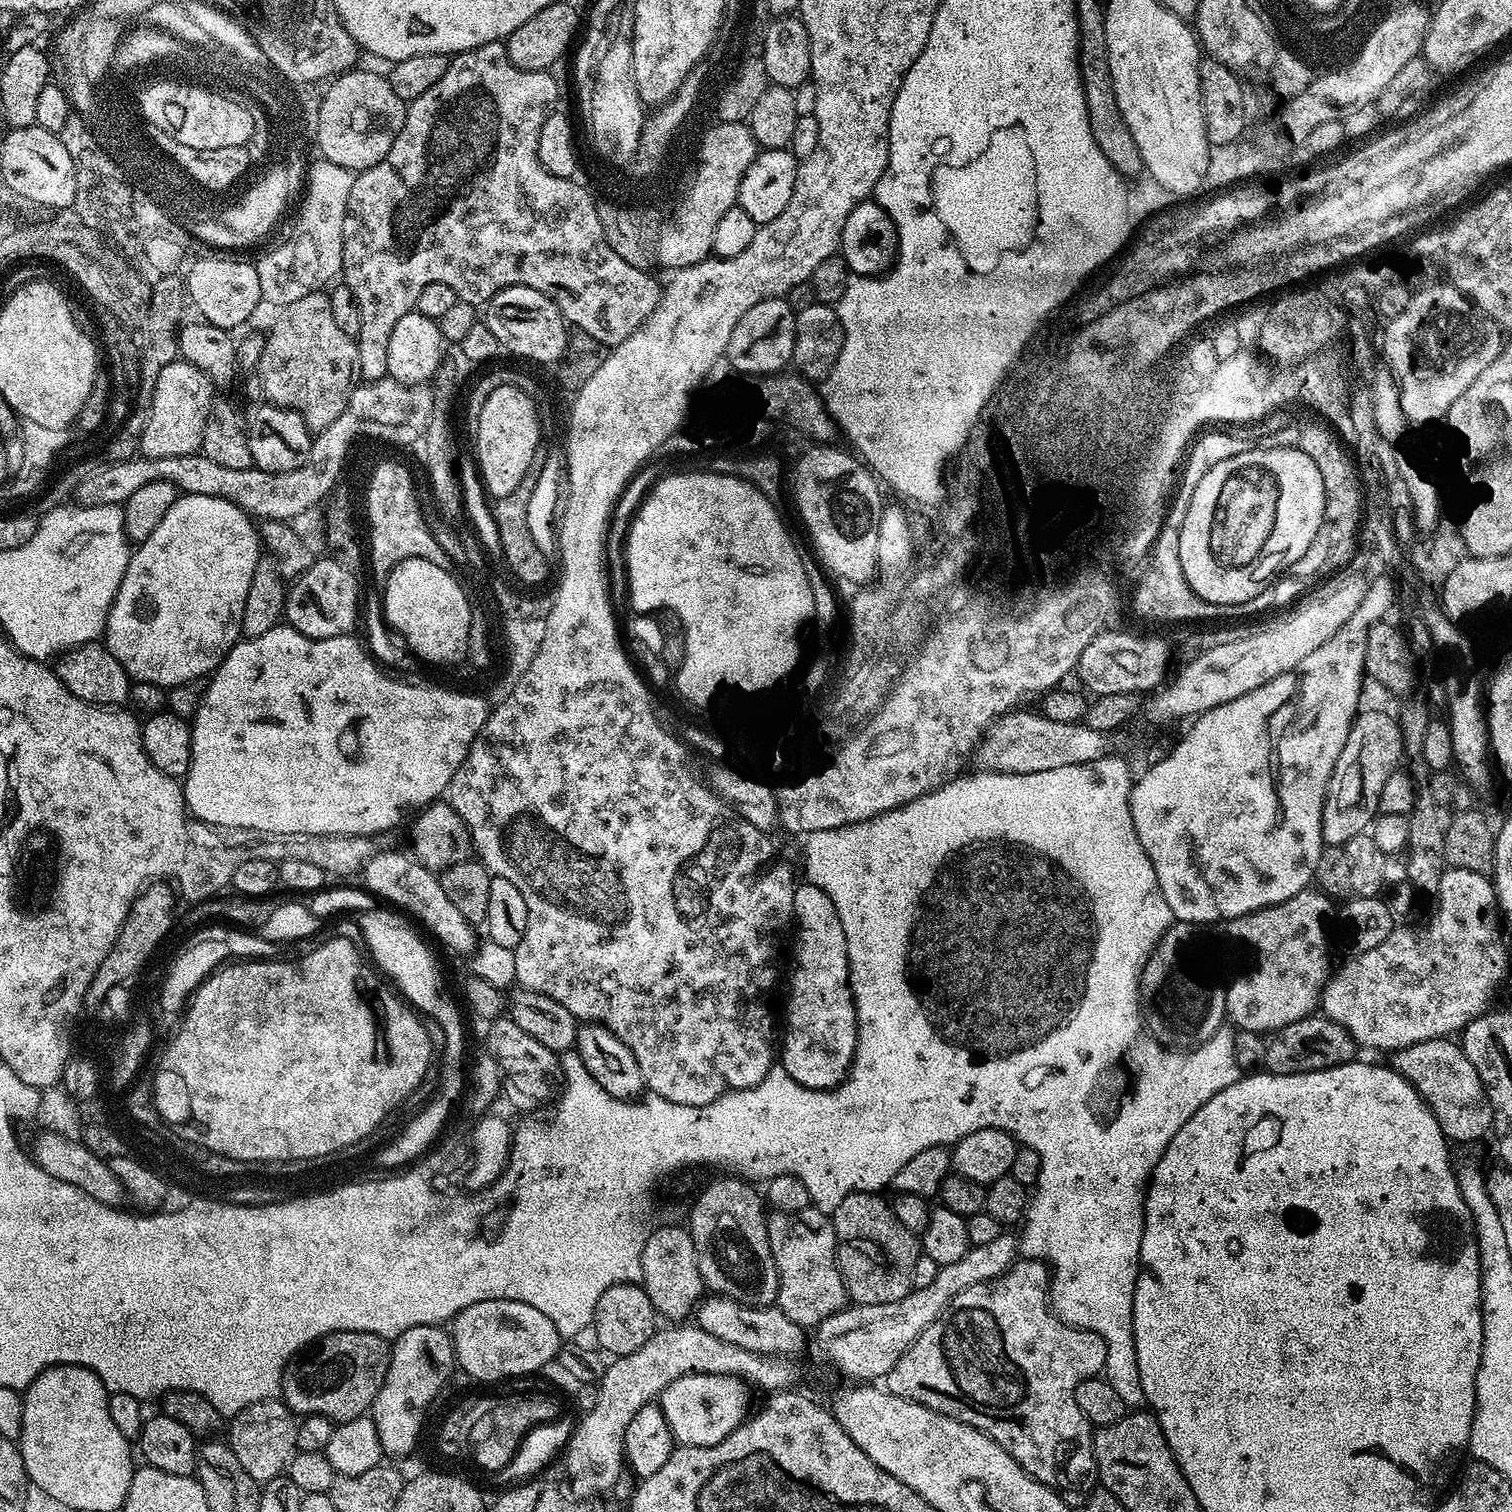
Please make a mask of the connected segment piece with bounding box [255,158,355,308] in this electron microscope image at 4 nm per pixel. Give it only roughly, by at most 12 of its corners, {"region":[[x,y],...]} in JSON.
{"region":[[311,161],[293,233],[255,263],[263,303],[325,289],[344,265],[353,172]]}

